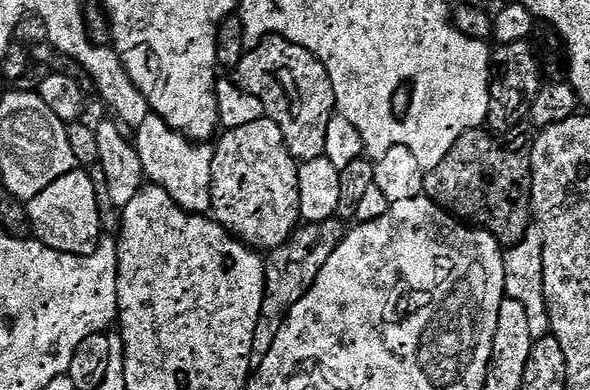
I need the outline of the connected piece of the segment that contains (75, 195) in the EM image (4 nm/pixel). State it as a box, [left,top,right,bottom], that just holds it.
[23,167,98,253]

